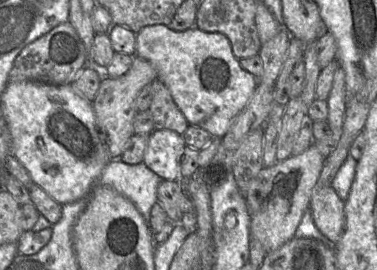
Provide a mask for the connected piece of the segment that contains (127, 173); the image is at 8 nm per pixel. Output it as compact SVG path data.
M111 160L104 168L97 185L111 187L129 199L149 224L151 209L158 202L157 189L162 179L145 164L126 164Z

